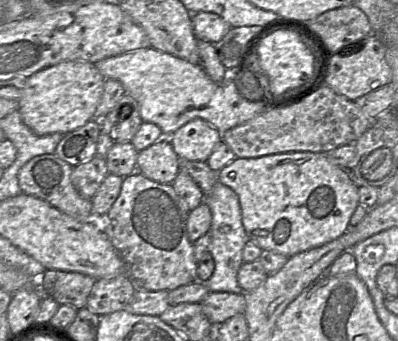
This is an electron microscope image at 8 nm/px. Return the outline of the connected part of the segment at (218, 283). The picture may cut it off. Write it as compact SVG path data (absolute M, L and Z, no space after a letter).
M217 181L209 193L206 193L204 203L207 203L212 213L212 223L209 230L211 253L215 268L211 277L203 282L211 292L244 292L237 281L238 271L243 261L243 249L249 238L242 223L242 210L239 197L230 187Z

